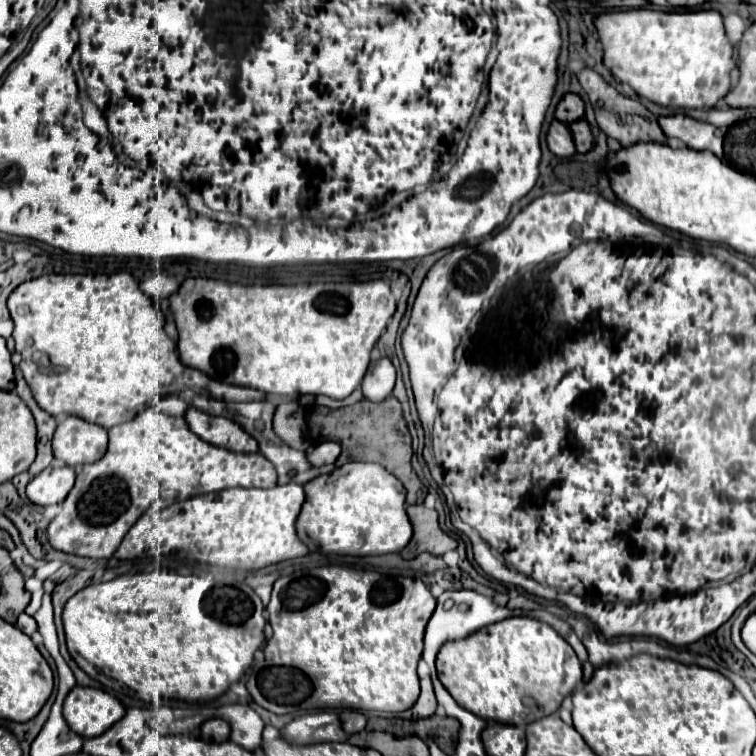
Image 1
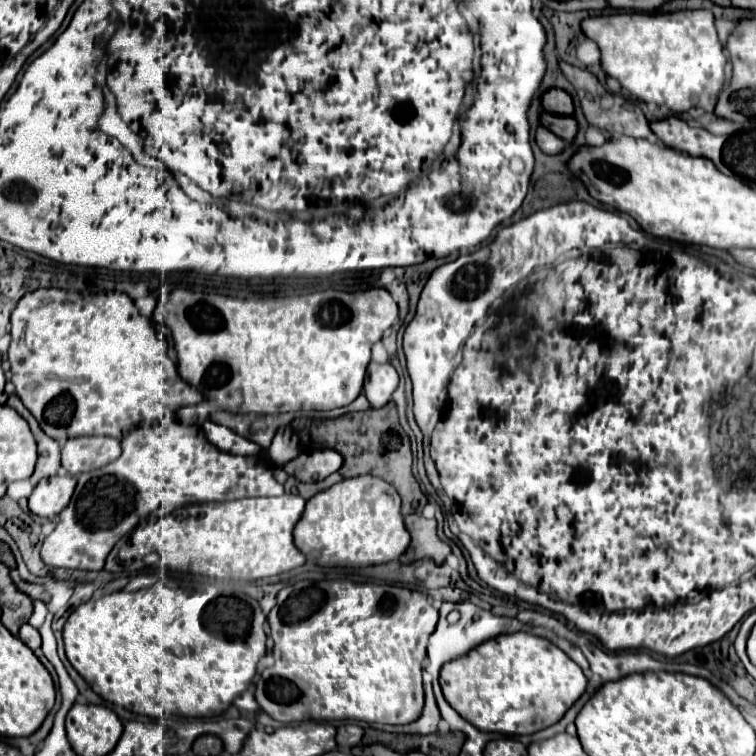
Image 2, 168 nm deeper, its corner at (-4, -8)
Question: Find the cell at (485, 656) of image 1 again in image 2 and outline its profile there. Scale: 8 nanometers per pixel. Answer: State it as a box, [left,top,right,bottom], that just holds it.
[441,633,587,735]

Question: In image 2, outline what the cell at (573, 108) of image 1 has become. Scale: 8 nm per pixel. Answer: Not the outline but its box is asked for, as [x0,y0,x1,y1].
[541,89,573,115]

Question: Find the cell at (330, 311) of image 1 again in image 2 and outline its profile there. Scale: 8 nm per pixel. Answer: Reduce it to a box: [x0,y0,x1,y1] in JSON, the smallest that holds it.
[152,287,397,425]

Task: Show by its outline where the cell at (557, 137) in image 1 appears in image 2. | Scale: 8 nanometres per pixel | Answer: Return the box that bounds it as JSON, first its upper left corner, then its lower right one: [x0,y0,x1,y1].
[535,127,563,155]

